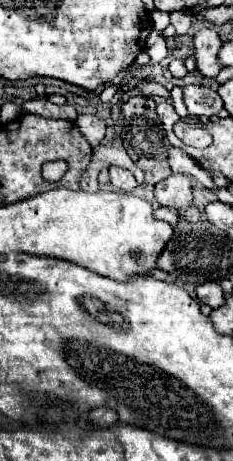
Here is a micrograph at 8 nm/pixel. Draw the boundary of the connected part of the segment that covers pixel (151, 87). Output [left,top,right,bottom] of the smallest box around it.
[138,80,170,98]

